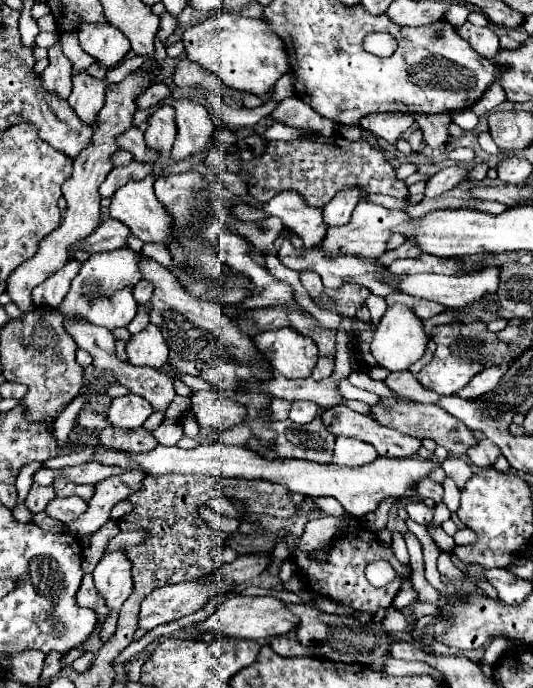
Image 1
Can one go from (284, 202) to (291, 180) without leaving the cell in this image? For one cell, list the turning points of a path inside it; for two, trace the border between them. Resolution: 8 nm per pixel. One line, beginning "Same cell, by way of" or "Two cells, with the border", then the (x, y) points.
Two cells, with the border (263, 203), (269, 202), (280, 192), (293, 190), (301, 194), (310, 206), (323, 209)

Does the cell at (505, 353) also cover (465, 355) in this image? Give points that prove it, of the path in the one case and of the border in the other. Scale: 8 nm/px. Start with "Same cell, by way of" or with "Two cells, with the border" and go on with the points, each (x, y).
Same cell, by way of (485, 350)

